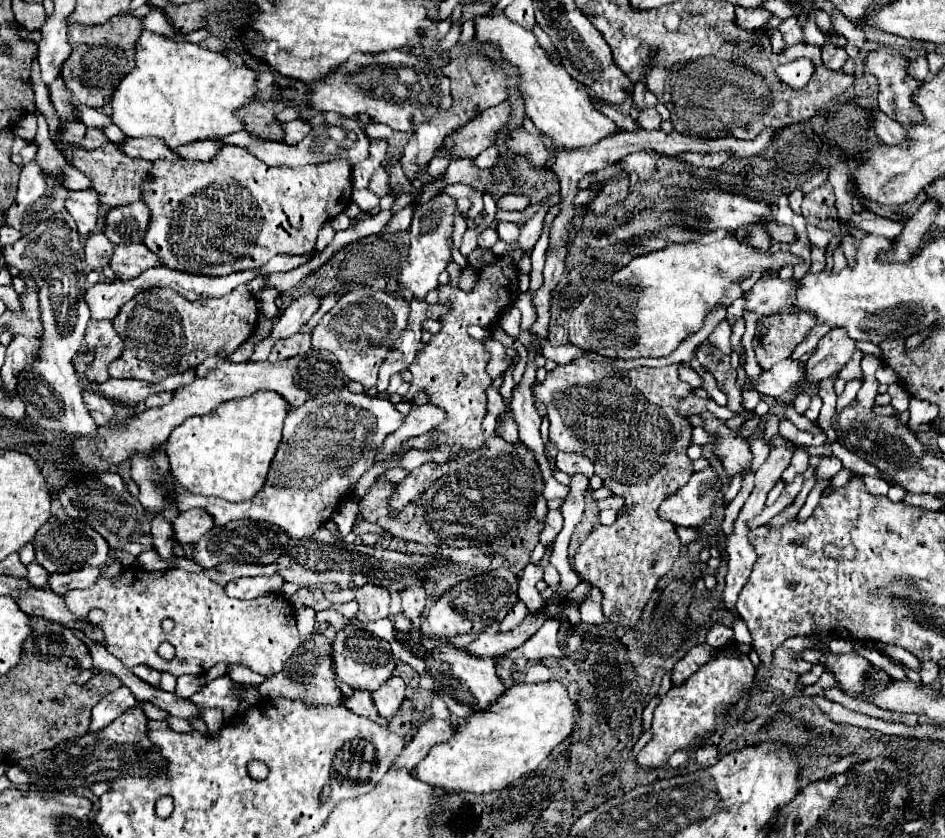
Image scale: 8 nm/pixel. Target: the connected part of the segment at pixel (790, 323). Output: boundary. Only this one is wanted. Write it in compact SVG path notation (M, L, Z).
M813 312L773 314L757 320L757 332L753 338L753 350L763 370L769 370L775 362L789 358L797 344L801 344L809 332L817 326Z

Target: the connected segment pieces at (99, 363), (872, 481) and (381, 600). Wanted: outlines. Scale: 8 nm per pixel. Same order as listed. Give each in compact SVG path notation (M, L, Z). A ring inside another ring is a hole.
M99 320L99 322L89 322L87 334L85 334L85 344L87 348L95 348L95 360L89 368L89 380L93 382L105 382L109 378L107 366L117 360L123 354L123 340L113 328L111 320Z
M861 476L859 479L863 481L867 486L867 490L874 496L886 496L890 488L889 484L880 478Z
M367 584L365 588L357 588L357 602L359 602L359 612L357 620L369 622L369 620L379 620L389 616L389 592L385 588L377 588L375 584Z

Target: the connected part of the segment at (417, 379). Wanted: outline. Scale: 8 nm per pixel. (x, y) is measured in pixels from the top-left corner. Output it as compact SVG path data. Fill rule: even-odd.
M499 258L491 266L479 268L479 282L471 292L463 292L451 286L439 286L439 302L451 300L453 308L447 316L441 318L443 328L437 334L433 334L431 342L425 346L423 352L417 354L417 358L409 366L409 372L413 374L413 382L411 382L411 390L403 396L403 400L413 402L415 392L427 390L431 396L431 402L445 408L449 420L437 426L437 430L443 434L441 444L455 444L455 452L451 454L451 458L455 458L461 450L477 450L483 446L481 422L487 414L487 388L493 382L485 372L489 354L485 352L479 340L469 336L467 328L471 324L489 326L491 322L495 322L499 312L503 312L509 306L509 310L503 312L501 316L501 328L509 336L517 338L521 332L519 328L521 312L513 304L515 298L517 298L517 272L515 272L515 266L505 262L503 258Z

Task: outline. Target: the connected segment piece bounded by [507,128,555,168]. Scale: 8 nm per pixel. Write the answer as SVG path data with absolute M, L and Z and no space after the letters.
M517 128L509 134L507 138L507 146L525 156L533 166L545 166L547 162L547 150L555 150L553 144L549 144L549 140L545 140L545 136L533 136L529 134L525 128Z

